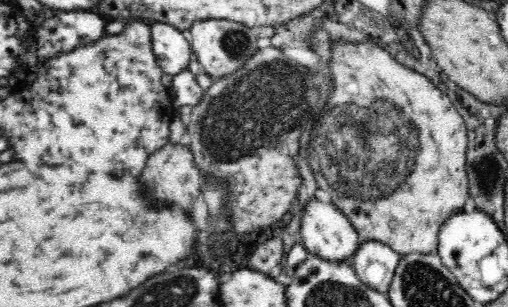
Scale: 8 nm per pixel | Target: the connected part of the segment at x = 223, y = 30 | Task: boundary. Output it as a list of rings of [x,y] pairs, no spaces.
[[[198,20],[189,28],[192,42],[191,50],[196,52],[202,68],[211,78],[227,76],[235,72],[257,49],[257,30],[249,30],[243,24],[235,24],[229,20]]]

